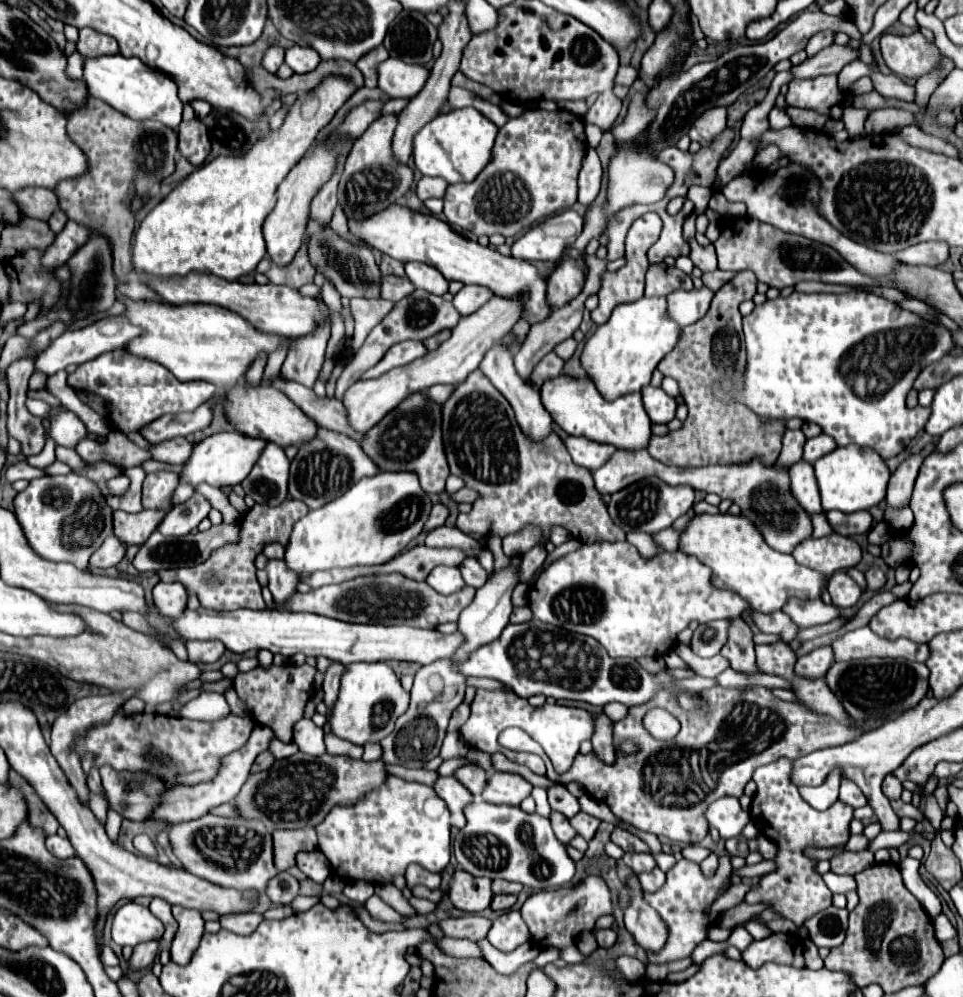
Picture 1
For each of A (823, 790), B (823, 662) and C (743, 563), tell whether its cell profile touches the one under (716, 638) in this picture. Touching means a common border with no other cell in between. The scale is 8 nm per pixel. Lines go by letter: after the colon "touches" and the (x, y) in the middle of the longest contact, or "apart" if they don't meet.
A: apart
B: apart
C: apart

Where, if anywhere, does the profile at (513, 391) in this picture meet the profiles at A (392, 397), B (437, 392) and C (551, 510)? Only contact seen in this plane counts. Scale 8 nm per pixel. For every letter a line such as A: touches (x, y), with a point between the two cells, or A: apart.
A: touches (488, 350)
B: apart
C: touches (511, 409)

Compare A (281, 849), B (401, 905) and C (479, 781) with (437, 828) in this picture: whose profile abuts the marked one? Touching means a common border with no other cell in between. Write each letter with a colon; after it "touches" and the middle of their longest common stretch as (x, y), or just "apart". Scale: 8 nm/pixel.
A: touches (317, 837)
B: touches (383, 883)
C: apart

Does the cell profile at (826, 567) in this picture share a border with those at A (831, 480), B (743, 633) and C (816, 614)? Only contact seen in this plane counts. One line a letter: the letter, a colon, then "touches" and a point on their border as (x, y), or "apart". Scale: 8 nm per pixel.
A: apart
B: apart
C: apart

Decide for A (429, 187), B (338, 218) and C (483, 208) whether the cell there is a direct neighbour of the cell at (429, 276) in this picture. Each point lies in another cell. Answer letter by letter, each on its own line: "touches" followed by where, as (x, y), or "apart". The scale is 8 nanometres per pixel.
A: apart
B: apart
C: apart

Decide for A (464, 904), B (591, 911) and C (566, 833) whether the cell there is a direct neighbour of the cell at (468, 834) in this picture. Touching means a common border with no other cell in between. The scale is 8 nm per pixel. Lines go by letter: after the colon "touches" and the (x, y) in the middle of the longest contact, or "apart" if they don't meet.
A: touches (491, 878)
B: touches (550, 889)
C: touches (554, 833)

